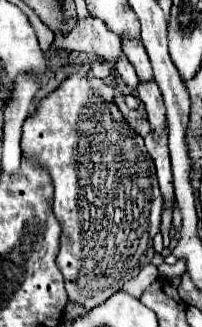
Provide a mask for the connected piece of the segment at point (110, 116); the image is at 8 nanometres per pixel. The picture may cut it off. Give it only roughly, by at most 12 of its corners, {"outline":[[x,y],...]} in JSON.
{"outline":[[71,75],[23,123],[95,307],[149,265],[163,199],[107,81]]}

